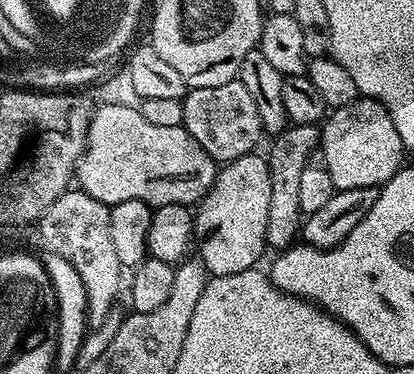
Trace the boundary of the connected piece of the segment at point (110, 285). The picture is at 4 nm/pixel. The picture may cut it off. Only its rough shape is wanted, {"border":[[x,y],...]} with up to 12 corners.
{"border":[[68,190],[37,221],[81,276],[86,323],[112,315],[121,265],[108,205]]}

